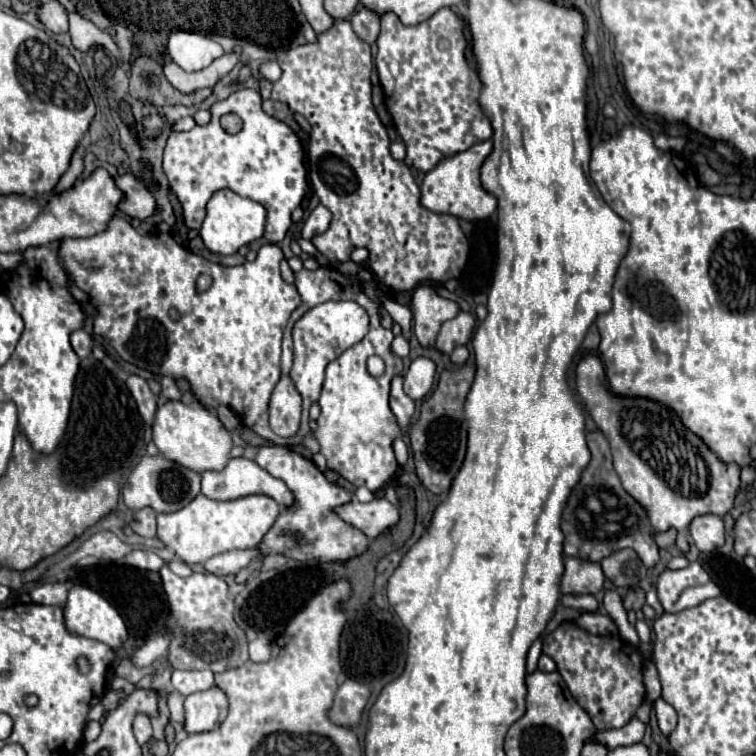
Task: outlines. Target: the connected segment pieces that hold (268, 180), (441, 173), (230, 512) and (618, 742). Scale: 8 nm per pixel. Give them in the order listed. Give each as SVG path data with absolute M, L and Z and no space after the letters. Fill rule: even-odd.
M237 88L227 100L215 102L209 112L209 124L195 126L189 132L171 132L163 154L163 170L183 206L185 226L199 230L211 194L231 188L235 194L251 198L267 208L265 238L269 242L281 242L293 224L291 212L309 192L299 138L291 126L261 110L261 96L253 88ZM227 112L235 112L243 120L241 132L227 134L221 128L219 118Z
M485 140L479 144L473 144L473 148L467 148L465 152L457 152L453 156L447 156L441 160L433 170L429 170L421 184L421 204L427 206L431 212L437 214L451 214L455 218L463 218L469 222L487 220L497 212L497 200L483 192L481 180L479 180L479 168L485 156L491 152L493 142Z
M199 494L185 508L157 516L157 536L187 564L205 564L215 554L235 548L253 548L273 526L279 514L279 504L265 494L251 494L237 500L211 500Z
M633 716L633 720L629 720L629 724L625 724L623 728L597 732L589 740L599 740L599 742L607 744L609 750L613 750L617 746L629 746L635 742L641 742L643 734L645 734L645 724L637 716Z

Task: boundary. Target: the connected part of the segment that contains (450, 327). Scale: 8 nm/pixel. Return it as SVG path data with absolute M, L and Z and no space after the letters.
M459 312L453 320L447 320L441 326L441 332L437 336L437 350L443 354L451 354L455 346L463 346L471 340L475 330L475 316L469 312Z

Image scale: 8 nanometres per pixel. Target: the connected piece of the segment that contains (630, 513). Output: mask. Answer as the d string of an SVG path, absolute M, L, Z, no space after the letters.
M595 430L587 434L587 446L591 450L591 462L581 472L579 482L569 494L569 500L563 508L561 532L565 536L563 556L575 556L587 562L601 562L605 556L611 556L617 550L633 548L647 568L659 564L659 546L655 542L655 530L649 522L645 508L629 496L621 486L619 476L611 466L611 452L607 438Z

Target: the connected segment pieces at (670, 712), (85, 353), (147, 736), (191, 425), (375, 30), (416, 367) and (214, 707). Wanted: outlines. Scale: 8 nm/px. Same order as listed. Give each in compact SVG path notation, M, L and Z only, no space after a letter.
M659 698L655 702L655 714L657 714L657 722L659 722L661 732L665 736L669 736L675 730L675 726L677 726L677 712L663 698Z
M75 330L75 332L71 334L71 346L73 346L73 350L77 352L79 358L89 358L95 344L93 344L93 338L91 338L89 332L85 332L85 330Z
M139 714L133 722L133 730L135 730L135 738L139 744L147 744L153 736L153 728L151 728L151 720L143 714Z
M169 400L161 408L157 408L153 420L153 442L159 448L161 456L199 474L205 470L225 468L229 452L233 448L231 434L225 430L225 426L219 422L215 414L211 414L203 406L187 406L175 400Z
M359 8L351 18L351 26L361 40L365 40L367 44L375 44L379 36L379 16L375 12Z
M417 358L411 362L407 374L405 374L405 392L413 398L419 400L423 398L431 386L433 386L433 378L435 378L435 364L429 358Z
M213 686L205 692L195 692L185 698L185 730L207 732L215 730L227 716L229 698L221 688Z

